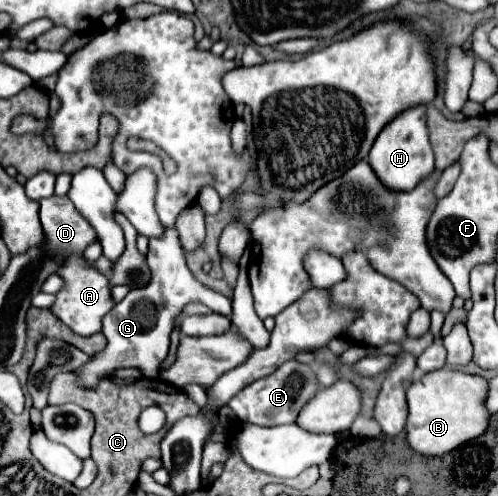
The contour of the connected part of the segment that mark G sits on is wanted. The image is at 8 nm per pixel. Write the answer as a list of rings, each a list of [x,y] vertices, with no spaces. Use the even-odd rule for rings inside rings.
[[[167,228],[163,238],[149,240],[147,264],[151,270],[149,282],[141,288],[131,290],[103,318],[103,334],[109,340],[107,348],[99,354],[93,354],[87,364],[75,370],[77,386],[95,388],[103,378],[109,378],[119,368],[137,368],[145,378],[155,378],[159,374],[161,362],[169,354],[169,336],[173,330],[173,322],[191,302],[201,302],[217,314],[231,316],[231,300],[193,278],[191,270],[185,264],[183,248],[175,228]]]

